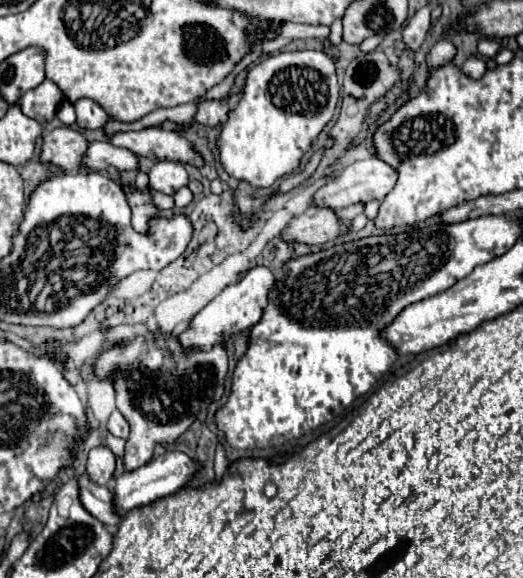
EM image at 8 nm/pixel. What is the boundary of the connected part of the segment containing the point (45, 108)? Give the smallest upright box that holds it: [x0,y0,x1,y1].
[17,80,63,122]

